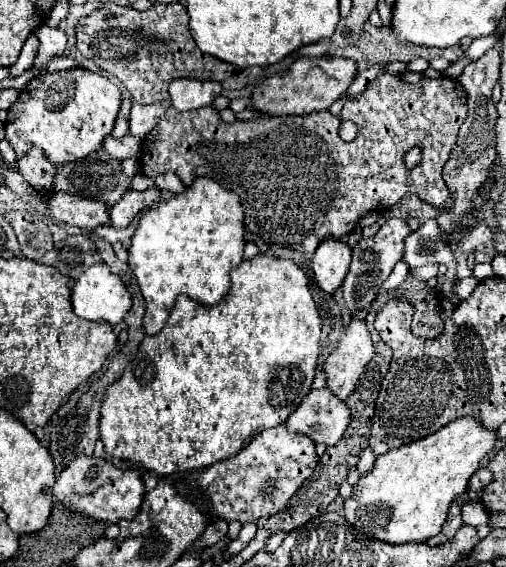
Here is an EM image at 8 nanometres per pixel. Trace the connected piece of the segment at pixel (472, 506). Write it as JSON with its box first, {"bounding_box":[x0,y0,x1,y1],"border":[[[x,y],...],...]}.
{"bounding_box":[462,501,490,527],"border":[[[472,501],[462,507],[462,519],[464,523],[478,527],[478,525],[490,525],[490,513],[486,513],[484,505],[480,501]]]}

